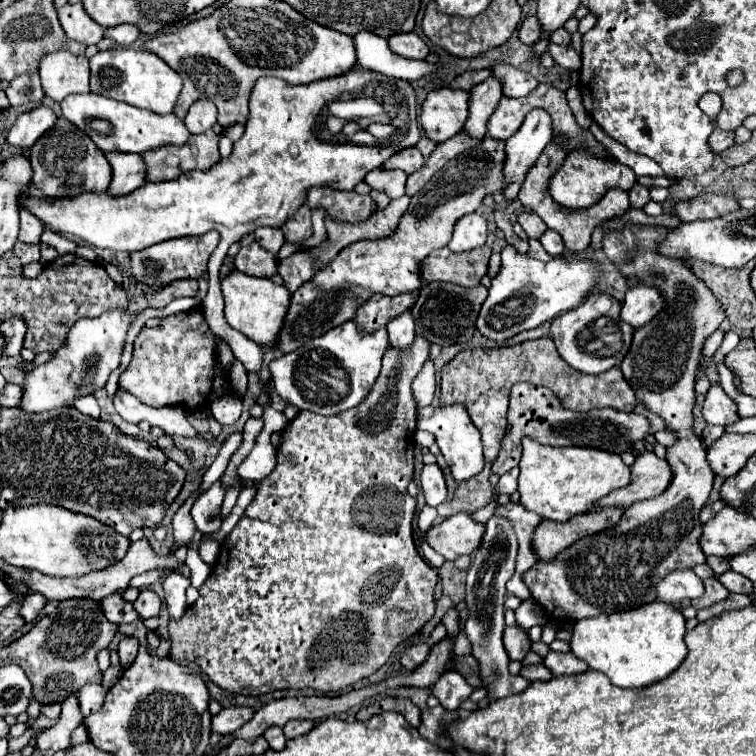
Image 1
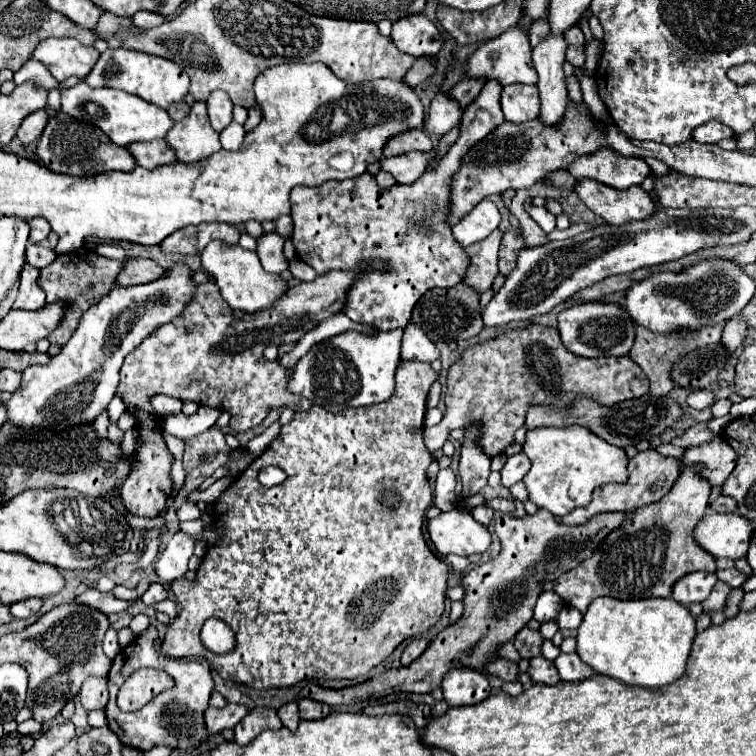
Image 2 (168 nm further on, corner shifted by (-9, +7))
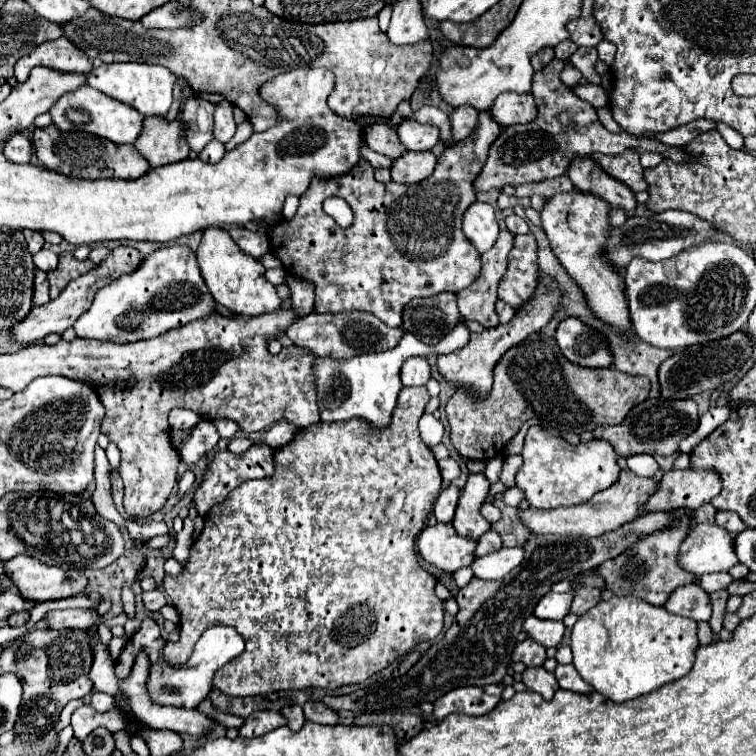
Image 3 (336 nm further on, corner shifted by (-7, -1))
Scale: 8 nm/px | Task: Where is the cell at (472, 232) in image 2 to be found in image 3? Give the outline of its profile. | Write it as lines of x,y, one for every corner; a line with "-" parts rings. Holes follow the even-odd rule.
475,201
463,215
463,235
479,251
485,253
493,247
493,241
499,235
499,223
495,209
489,203

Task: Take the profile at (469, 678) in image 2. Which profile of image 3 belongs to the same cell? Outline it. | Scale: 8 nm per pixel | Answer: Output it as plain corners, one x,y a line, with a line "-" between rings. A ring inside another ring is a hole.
503,685
485,687
457,687
435,701
435,719
443,719
451,713
463,715
483,715
491,711
501,701

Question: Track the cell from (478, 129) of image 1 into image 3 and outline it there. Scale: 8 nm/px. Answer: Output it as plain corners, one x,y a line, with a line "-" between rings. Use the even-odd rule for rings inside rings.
479,111
479,125
477,129
463,141
463,143
457,143
453,145
451,149
445,149
443,155
439,157
437,165
435,165
435,171
431,177
427,177
425,181
417,183
417,185
397,185
397,183
387,183
387,185
381,185
375,181
373,177
373,167
361,159
355,167
353,167
353,173
347,173
345,177
339,177
337,181
313,181
313,185
309,185
309,189
305,191
305,195
301,195
301,201
299,201
299,209
295,213
295,217
289,221
289,223
277,223
271,227
269,231
269,237
271,237
271,251
281,259
283,263
283,269
295,277
301,277
301,279
309,279
315,283
315,311
321,311
321,313
343,313
343,311
367,311
367,313
373,313
377,319
381,319
385,325
389,327
401,327
401,315
403,315
403,309
405,305
415,299
415,297
433,297
433,295
439,295
439,293
445,293
445,291
451,291
451,293
459,293
461,289
465,289
467,285
471,285
475,279
477,279
477,273
479,273
479,253
469,245
469,241
465,241
463,233
461,233
461,219
463,219
463,213
467,211
467,207
475,201
475,191
473,191
473,181
475,177
479,175
485,159
487,159
487,151
491,147
491,143
499,137
501,133
501,125
491,117
489,111
-
331,195
337,195
337,197
343,197
349,207
353,209
353,225
343,229
339,227
321,207
321,203
331,197

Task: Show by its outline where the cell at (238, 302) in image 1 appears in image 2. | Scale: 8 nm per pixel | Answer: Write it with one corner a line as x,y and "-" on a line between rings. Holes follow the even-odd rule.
211,241
211,245
207,245
207,249
203,249
201,253
201,265
209,275
213,275
215,283
221,289
223,299
231,309
243,309
247,313
255,313
259,309
273,305
277,297
281,297
287,291
285,281
275,273
267,273
261,267
257,253
247,251
241,245
223,245
221,241

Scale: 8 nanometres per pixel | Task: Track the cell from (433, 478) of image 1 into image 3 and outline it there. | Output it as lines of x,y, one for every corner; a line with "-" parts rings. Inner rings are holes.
453,483
441,491
441,495
437,497
435,507
433,507
433,513
435,513
439,523
451,523
453,521
457,499
459,499
459,489

